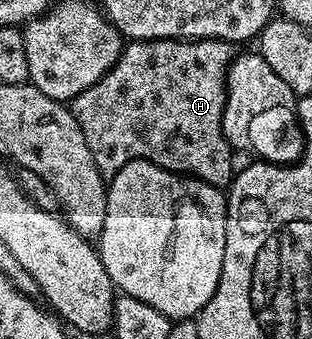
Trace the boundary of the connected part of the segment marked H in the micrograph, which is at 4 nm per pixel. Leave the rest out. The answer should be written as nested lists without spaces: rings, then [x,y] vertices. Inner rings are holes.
[[[143,39],[126,42],[122,46],[121,56],[117,58],[116,65],[98,83],[91,85],[91,89],[79,93],[71,101],[73,116],[79,129],[83,129],[83,137],[87,137],[87,149],[91,149],[91,157],[95,157],[95,165],[100,169],[101,176],[108,181],[113,178],[116,171],[123,169],[123,165],[136,159],[147,159],[165,171],[175,171],[179,175],[202,179],[213,187],[228,188],[235,174],[235,166],[233,167],[235,152],[223,133],[223,109],[225,108],[225,76],[228,75],[229,65],[234,58],[234,44],[225,43],[221,39]]]

